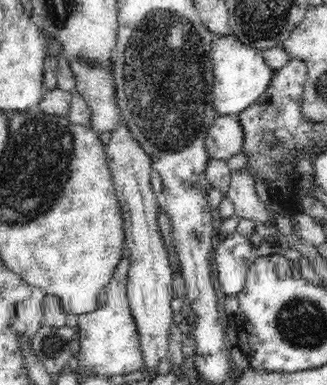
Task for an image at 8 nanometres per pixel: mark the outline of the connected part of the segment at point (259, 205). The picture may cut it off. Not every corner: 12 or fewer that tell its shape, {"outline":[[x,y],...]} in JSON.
{"outline":[[248,168],[234,170],[227,195],[238,219],[266,223],[271,212]]}

